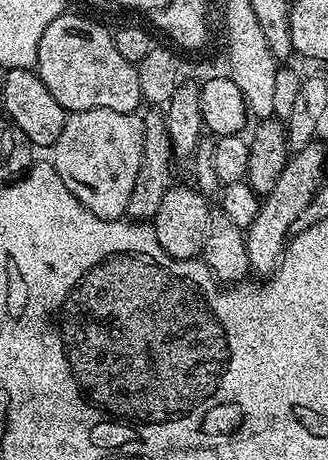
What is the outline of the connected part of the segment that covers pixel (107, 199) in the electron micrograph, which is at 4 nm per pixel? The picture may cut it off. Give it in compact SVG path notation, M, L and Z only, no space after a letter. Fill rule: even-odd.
M110 108L66 113L63 132L51 147L51 165L59 172L59 180L67 184L71 196L95 217L103 220L125 218L135 175L143 160L144 117L140 113L115 112Z

